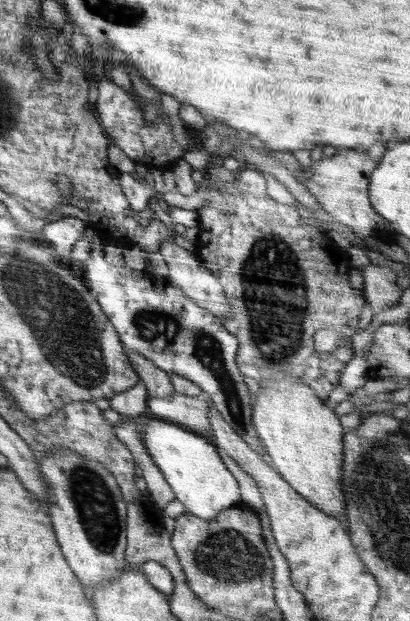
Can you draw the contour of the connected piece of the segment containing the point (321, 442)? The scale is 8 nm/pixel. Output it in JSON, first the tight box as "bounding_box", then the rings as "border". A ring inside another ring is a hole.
{"bounding_box":[252,379,346,517],"border":[[[265,379],[259,382],[262,389],[253,394],[252,421],[258,438],[266,446],[272,458],[271,466],[305,500],[321,512],[336,517],[346,512],[345,494],[340,481],[344,461],[344,429],[339,417],[314,393],[314,390],[297,379]]]}

